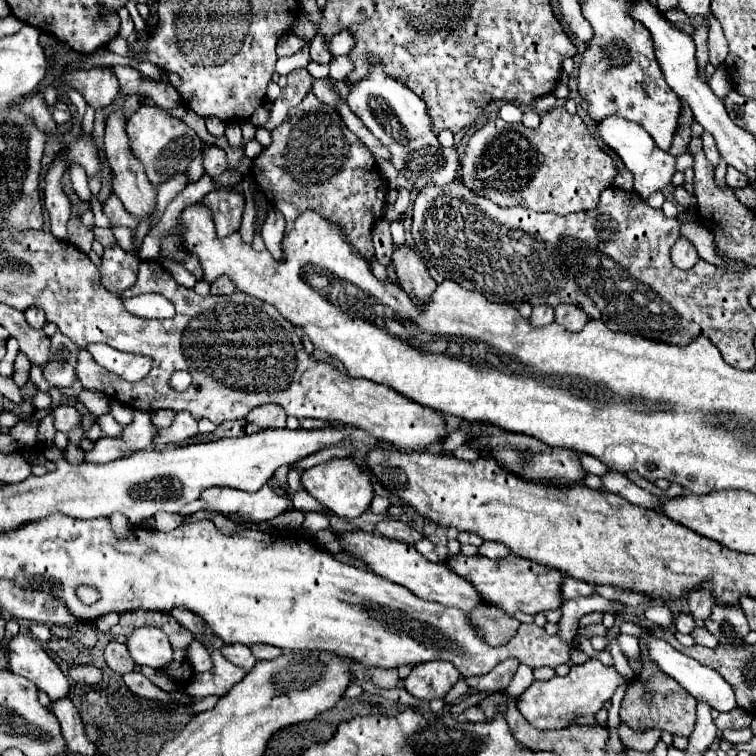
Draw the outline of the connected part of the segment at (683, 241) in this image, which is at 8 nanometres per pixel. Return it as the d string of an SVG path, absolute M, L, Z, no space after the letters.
M680 236L680 238L676 240L676 244L672 246L672 262L674 262L678 268L688 270L688 268L692 268L698 260L700 260L700 256L698 256L694 244L692 244L688 238Z

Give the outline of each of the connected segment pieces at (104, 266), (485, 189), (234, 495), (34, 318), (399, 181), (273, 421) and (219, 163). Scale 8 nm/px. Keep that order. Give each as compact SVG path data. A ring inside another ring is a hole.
M116 242L114 246L106 248L102 254L102 264L100 264L102 284L116 294L130 288L136 282L136 270L140 262L142 260L136 254L122 250L120 244Z
M564 106L560 108L552 108L550 112L546 112L542 116L542 122L538 128L526 128L524 124L508 124L504 122L502 118L496 118L492 122L488 122L484 128L480 128L478 132L474 132L474 136L470 136L466 148L464 148L464 156L462 156L462 162L460 162L460 180L464 182L464 186L468 186L468 190L472 190L474 194L484 194L484 198L496 202L498 206L524 206L528 210L536 210L536 212L554 212L554 214L560 214L560 216L566 216L566 214L572 214L572 212L580 212L580 210L592 210L598 206L598 198L600 198L600 192L608 186L612 186L614 182L614 176L616 176L616 166L614 166L614 160L612 156L606 152L606 148L590 134L586 122L578 116L578 114L570 114L566 112Z
M262 486L256 492L208 488L200 494L200 500L206 504L206 510L220 512L224 516L236 514L244 522L266 522L288 508L288 498L278 496L270 486Z
M28 308L24 312L26 316L26 322L28 326L32 326L34 330L44 330L44 324L46 324L46 318L44 318L44 312L40 308Z
M378 162L378 168L380 168L380 174L384 176L389 187L406 188L409 191L414 189L413 184L407 178L402 178L402 176L392 168L390 162Z
M264 404L264 406L252 408L246 420L258 428L284 428L286 426L286 414L282 406L276 406L276 404Z
M212 146L204 152L204 170L212 176L220 176L228 168L228 156L222 148Z

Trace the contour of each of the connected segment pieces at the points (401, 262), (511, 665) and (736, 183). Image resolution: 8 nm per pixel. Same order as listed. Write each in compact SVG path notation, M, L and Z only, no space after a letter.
M408 244L394 246L392 264L396 268L396 276L400 280L400 286L412 298L416 298L416 302L426 302L428 296L436 290L436 282L430 278L424 260Z
M508 658L508 660L500 662L498 666L494 666L492 672L488 672L486 676L474 676L474 678L468 678L466 682L476 690L504 692L512 682L512 678L514 678L514 674L518 670L518 664L520 662L516 658Z
M728 168L726 182L728 182L728 186L730 186L730 188L742 188L742 186L746 186L746 184L748 184L748 178L746 178L746 174L738 172L736 168Z

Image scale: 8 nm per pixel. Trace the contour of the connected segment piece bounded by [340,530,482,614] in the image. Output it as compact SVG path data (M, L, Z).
M362 530L344 532L344 534L340 534L340 538L342 538L344 548L352 556L364 560L374 574L378 574L378 576L382 576L390 582L396 582L400 586L406 586L410 592L414 592L422 600L438 602L438 604L448 606L448 608L458 608L464 614L470 614L478 604L482 604L480 594L476 592L476 588L468 580L460 578L444 562L426 560L414 546L408 546L404 542L398 542L398 540L384 538L384 536L374 536L374 534L362 532Z

